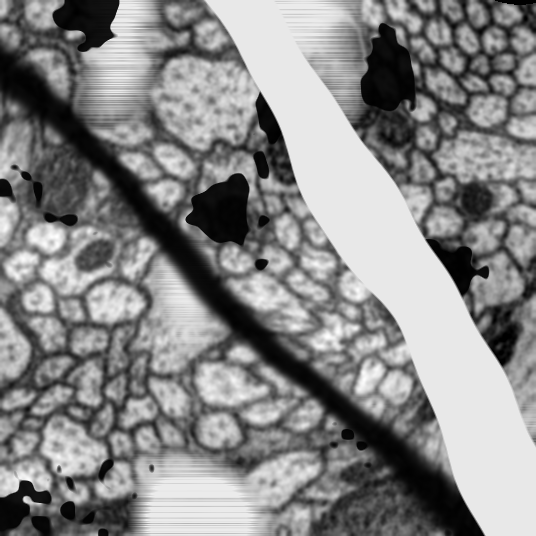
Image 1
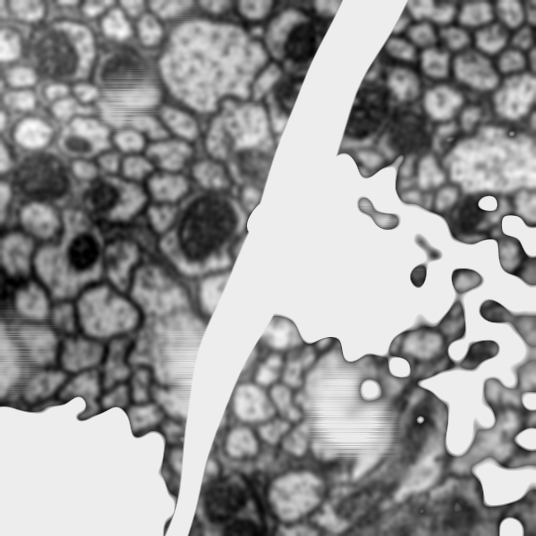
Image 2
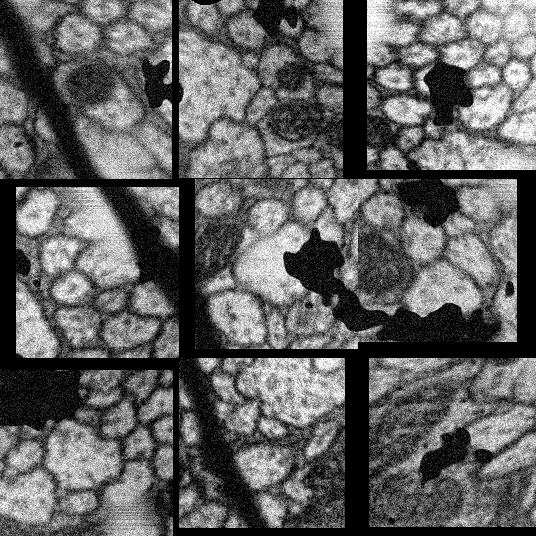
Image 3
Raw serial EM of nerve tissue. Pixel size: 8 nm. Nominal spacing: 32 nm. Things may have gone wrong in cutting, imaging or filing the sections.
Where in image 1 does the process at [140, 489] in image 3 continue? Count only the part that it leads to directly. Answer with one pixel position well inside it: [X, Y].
[121, 483]

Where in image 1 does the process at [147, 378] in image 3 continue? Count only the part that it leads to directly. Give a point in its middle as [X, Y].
[116, 390]

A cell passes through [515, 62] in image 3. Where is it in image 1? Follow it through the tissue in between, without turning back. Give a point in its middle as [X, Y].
[503, 83]

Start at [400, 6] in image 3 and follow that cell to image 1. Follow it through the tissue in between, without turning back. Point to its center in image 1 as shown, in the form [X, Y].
[424, 5]

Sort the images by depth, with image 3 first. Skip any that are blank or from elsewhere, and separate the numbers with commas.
3, 2, 1

